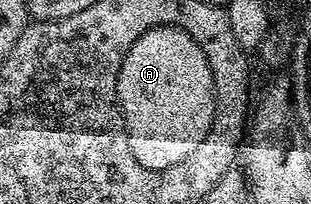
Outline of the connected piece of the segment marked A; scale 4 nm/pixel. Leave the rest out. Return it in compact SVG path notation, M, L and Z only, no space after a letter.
M177 25L146 31L121 64L118 92L133 157L145 169L166 171L193 155L214 116L210 64L194 37Z

